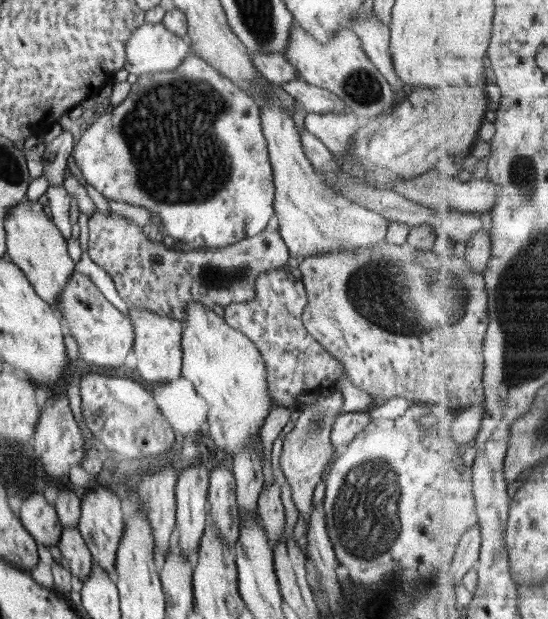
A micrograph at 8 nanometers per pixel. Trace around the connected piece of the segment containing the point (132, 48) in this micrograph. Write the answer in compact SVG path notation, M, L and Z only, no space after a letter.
M144 22L128 39L124 68L138 77L172 71L188 54L189 47L181 36L170 32L161 22Z

